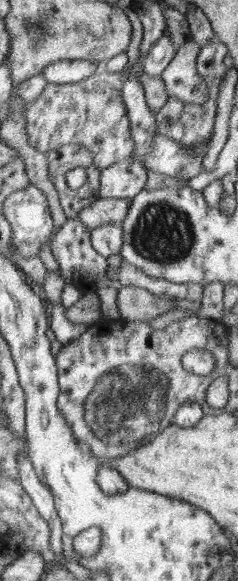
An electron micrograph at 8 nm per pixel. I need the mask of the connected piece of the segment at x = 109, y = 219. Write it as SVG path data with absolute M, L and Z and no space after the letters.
M100 197L80 210L77 218L90 232L102 225L121 225L128 214L129 204L129 198Z

